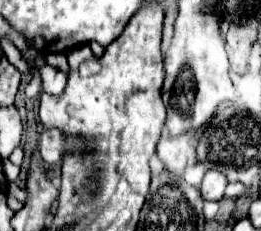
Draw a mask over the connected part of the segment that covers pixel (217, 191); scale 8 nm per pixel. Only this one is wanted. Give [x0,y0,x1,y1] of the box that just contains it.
[200,170,228,200]

